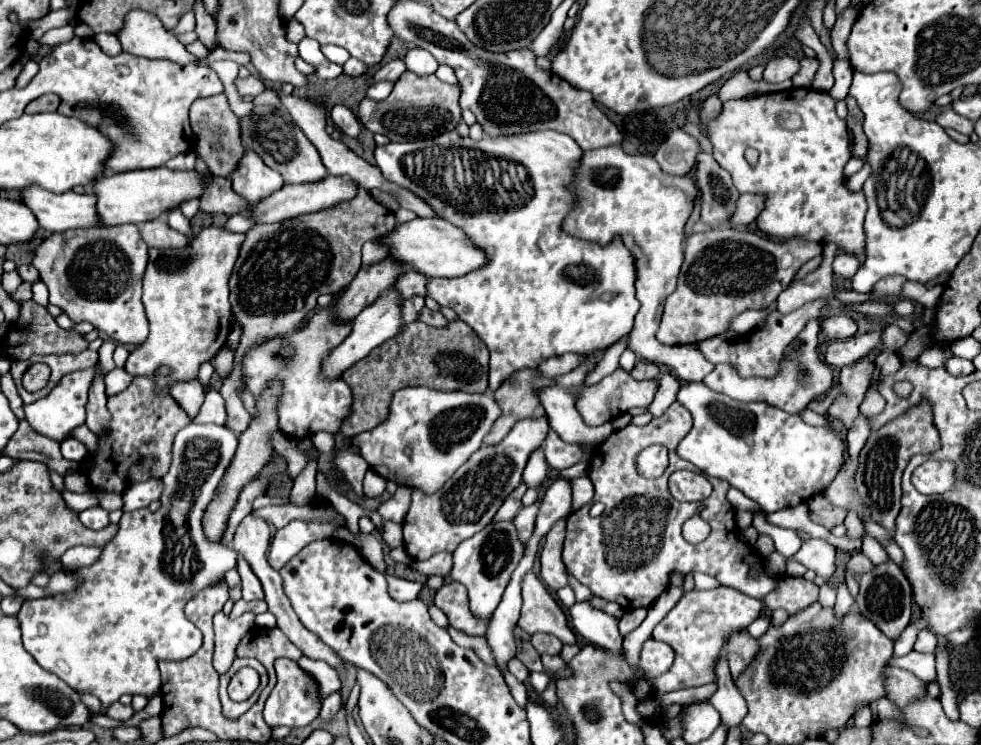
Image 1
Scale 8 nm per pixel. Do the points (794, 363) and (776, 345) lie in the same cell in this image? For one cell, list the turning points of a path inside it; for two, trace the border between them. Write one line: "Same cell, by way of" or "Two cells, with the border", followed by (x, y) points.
Two cells, with the border (752, 377), (776, 377), (781, 371), (782, 361), (786, 358), (787, 348), (809, 322)

